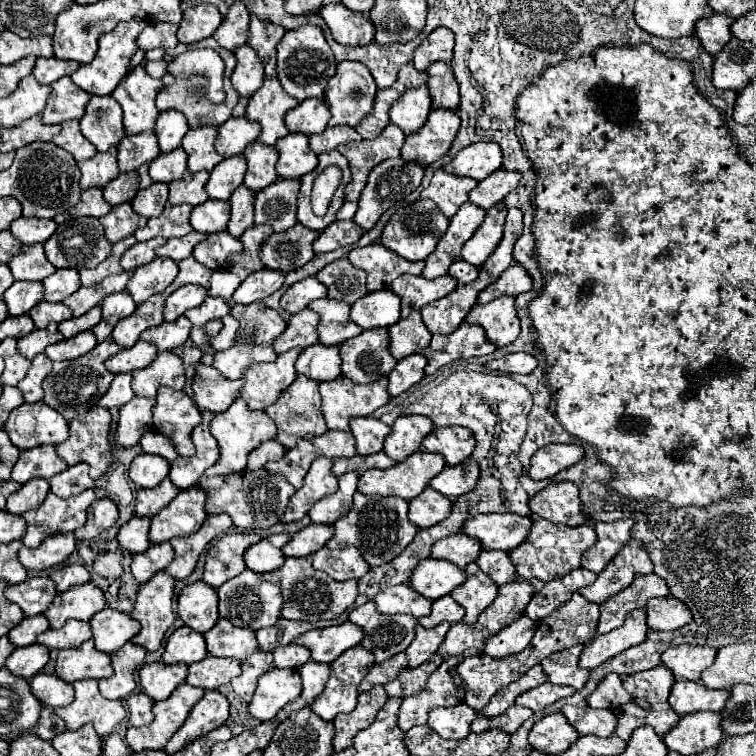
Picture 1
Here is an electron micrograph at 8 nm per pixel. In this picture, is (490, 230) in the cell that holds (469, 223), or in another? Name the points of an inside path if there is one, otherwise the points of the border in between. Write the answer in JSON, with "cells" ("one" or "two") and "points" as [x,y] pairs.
{"cells":"two","points":[[461,259],[464,244],[480,228],[486,217],[486,211]]}

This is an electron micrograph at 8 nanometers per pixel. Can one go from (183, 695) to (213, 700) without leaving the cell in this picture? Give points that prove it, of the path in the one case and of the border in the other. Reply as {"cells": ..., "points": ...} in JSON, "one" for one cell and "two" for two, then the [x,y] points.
{"cells":"two","points":[[164,749],[170,738],[189,719],[192,708],[199,704],[199,701],[204,697],[205,691]]}

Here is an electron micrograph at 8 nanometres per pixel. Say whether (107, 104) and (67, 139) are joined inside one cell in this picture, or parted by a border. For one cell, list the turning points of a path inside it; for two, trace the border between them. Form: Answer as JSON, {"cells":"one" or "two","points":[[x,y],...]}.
{"cells":"two","points":[[79,121],[80,130],[82,131],[82,134],[92,144],[94,144],[97,152]]}

